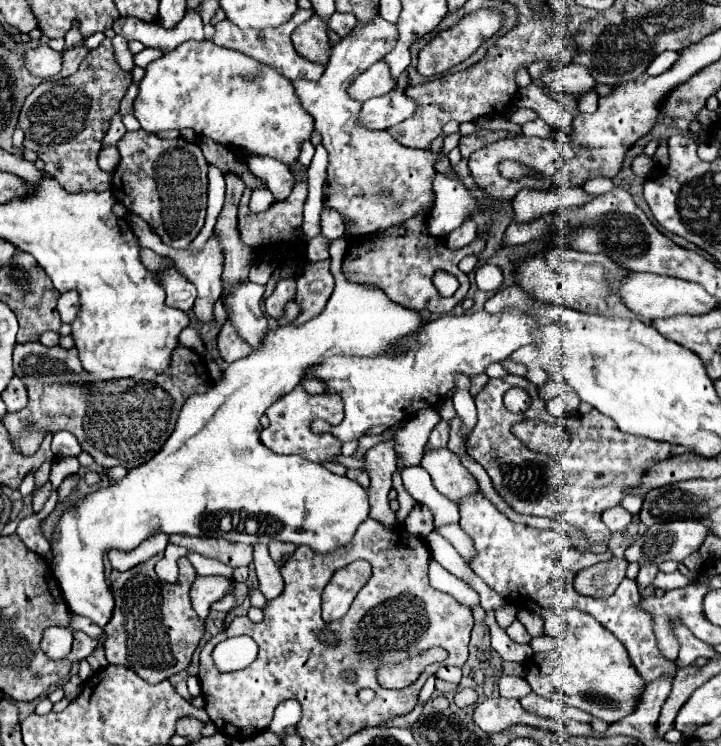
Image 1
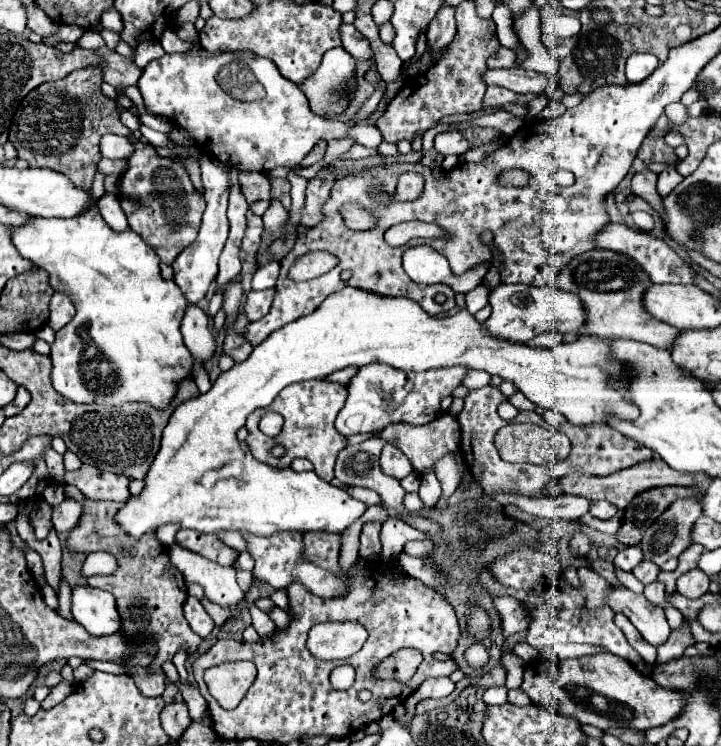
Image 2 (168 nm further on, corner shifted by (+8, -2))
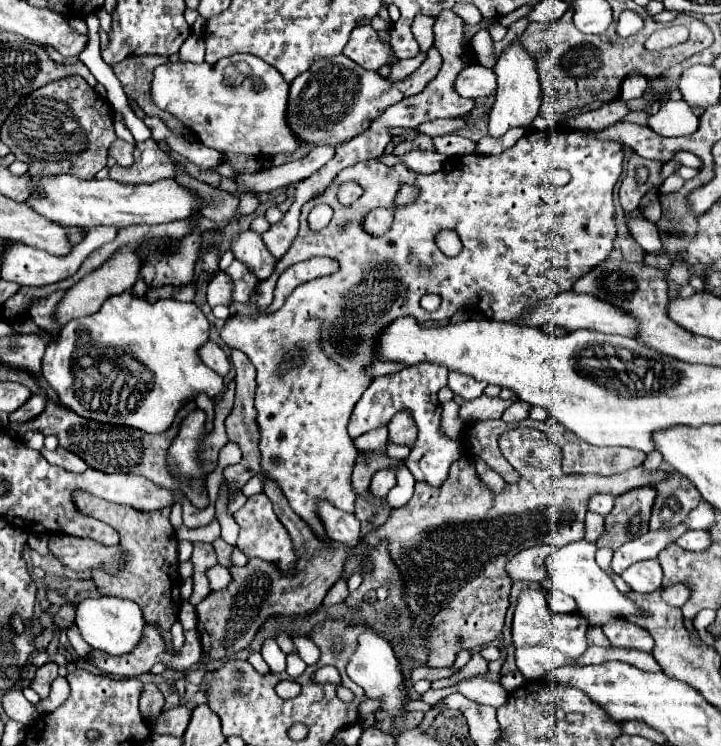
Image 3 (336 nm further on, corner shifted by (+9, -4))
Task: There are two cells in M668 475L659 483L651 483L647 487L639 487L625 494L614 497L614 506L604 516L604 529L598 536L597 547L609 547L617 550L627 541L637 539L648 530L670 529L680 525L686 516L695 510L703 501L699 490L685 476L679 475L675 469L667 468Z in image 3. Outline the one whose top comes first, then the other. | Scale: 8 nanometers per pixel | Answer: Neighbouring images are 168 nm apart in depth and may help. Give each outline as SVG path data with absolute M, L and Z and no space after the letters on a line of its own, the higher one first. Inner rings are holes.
M667 468L668 475L659 483L651 483L655 489L655 502L650 517L650 529L670 529L680 525L686 516L703 501L699 490L675 469Z
M639 487L614 497L614 506L604 516L604 529L598 536L597 547L617 550L627 541L637 539L650 530L650 517L656 491Z

